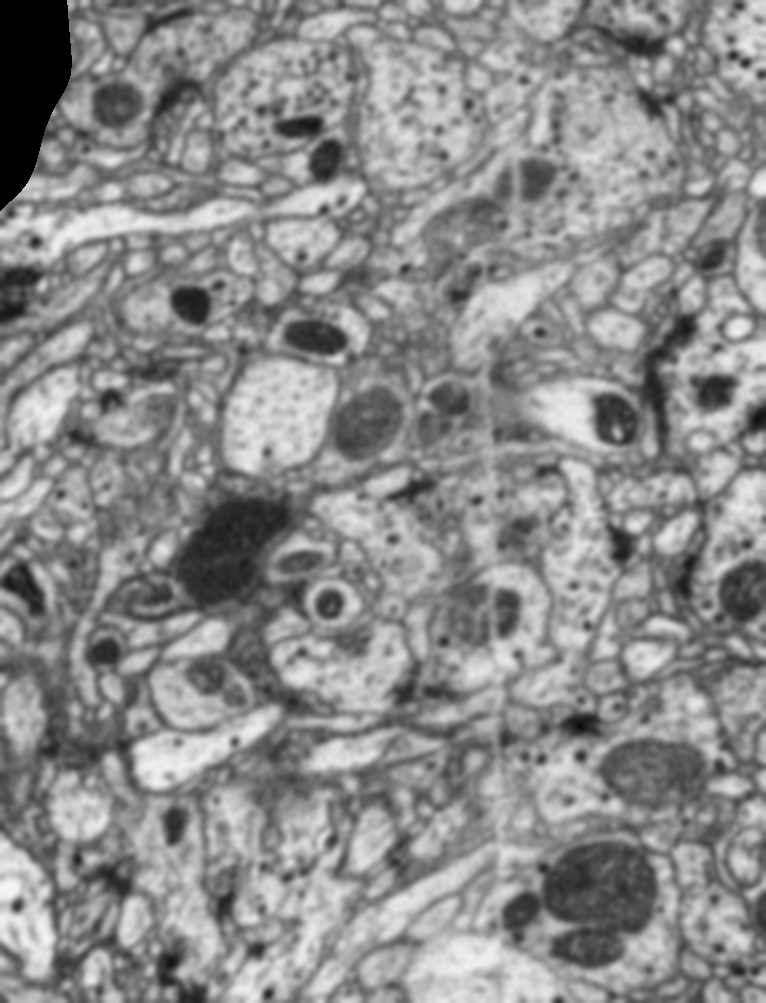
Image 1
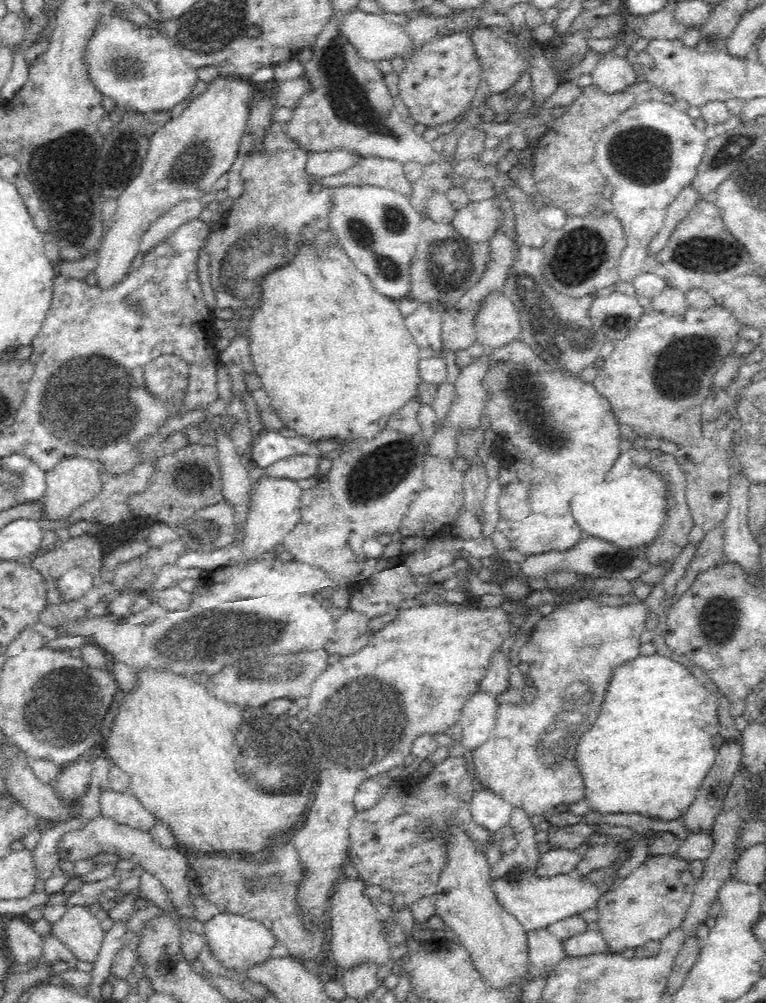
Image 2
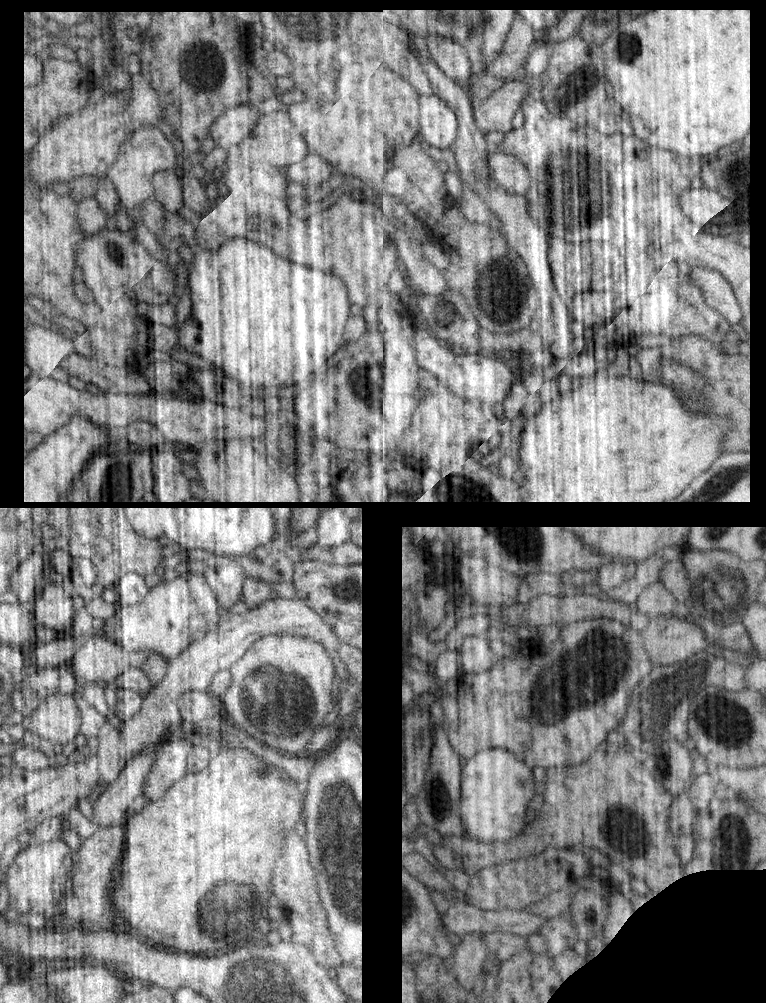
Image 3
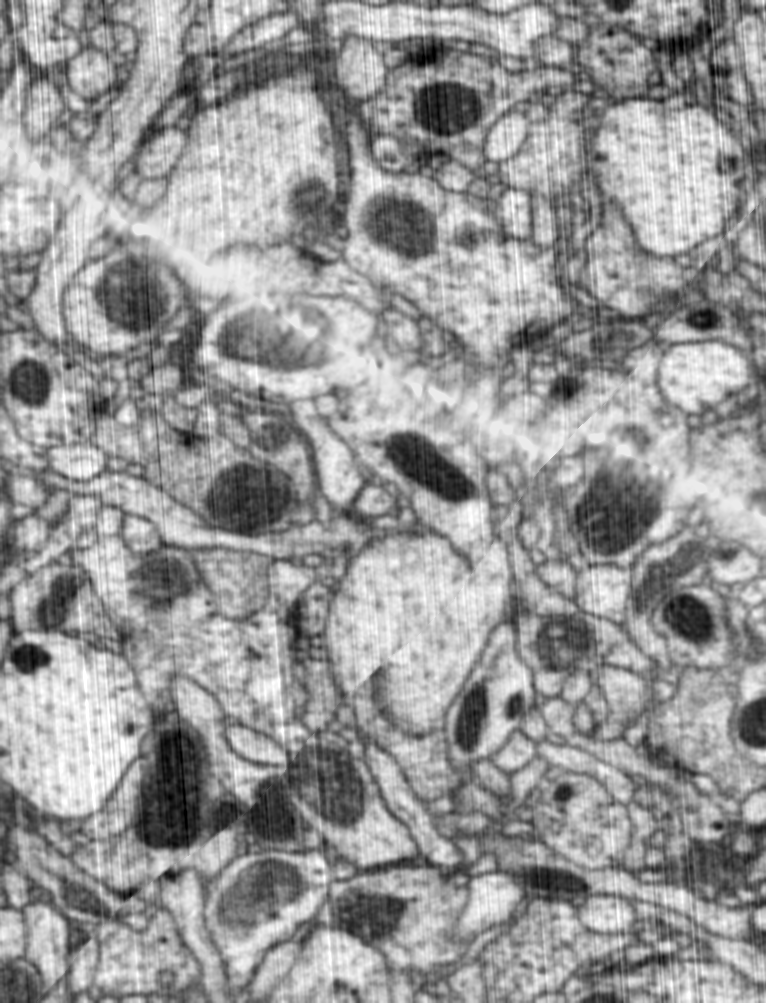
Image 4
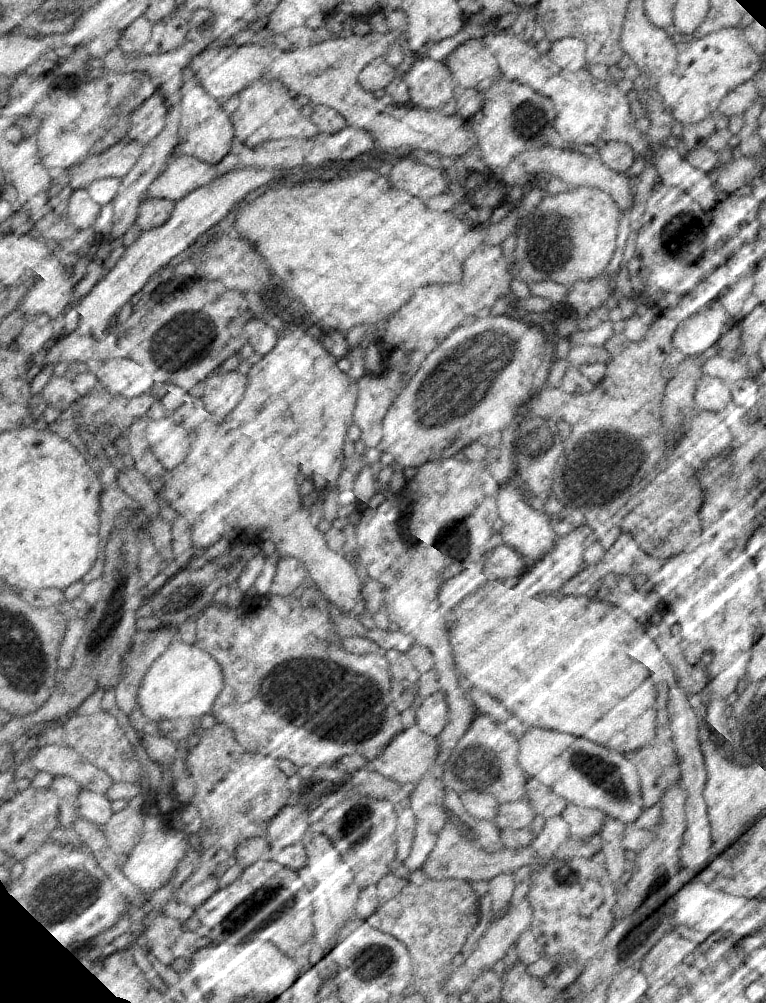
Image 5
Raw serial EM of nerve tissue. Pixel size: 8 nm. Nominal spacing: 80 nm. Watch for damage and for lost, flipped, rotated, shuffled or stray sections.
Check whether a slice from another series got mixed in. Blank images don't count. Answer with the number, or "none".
1

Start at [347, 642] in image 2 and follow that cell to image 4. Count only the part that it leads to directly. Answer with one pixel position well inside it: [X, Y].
[404, 330]

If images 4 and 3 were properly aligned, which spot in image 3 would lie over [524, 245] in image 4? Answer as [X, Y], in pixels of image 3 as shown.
[317, 154]

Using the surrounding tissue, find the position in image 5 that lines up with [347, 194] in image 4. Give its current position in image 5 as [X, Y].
[315, 337]

